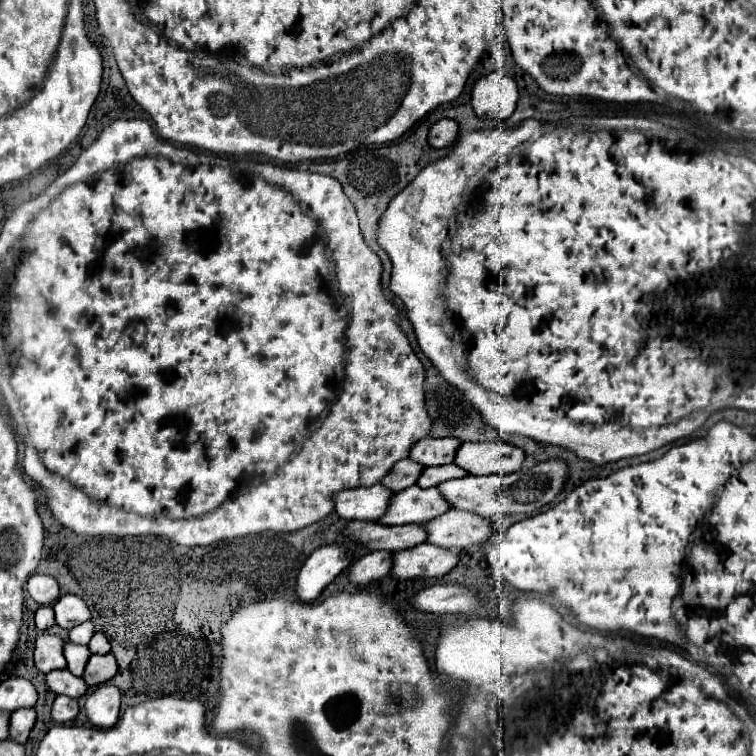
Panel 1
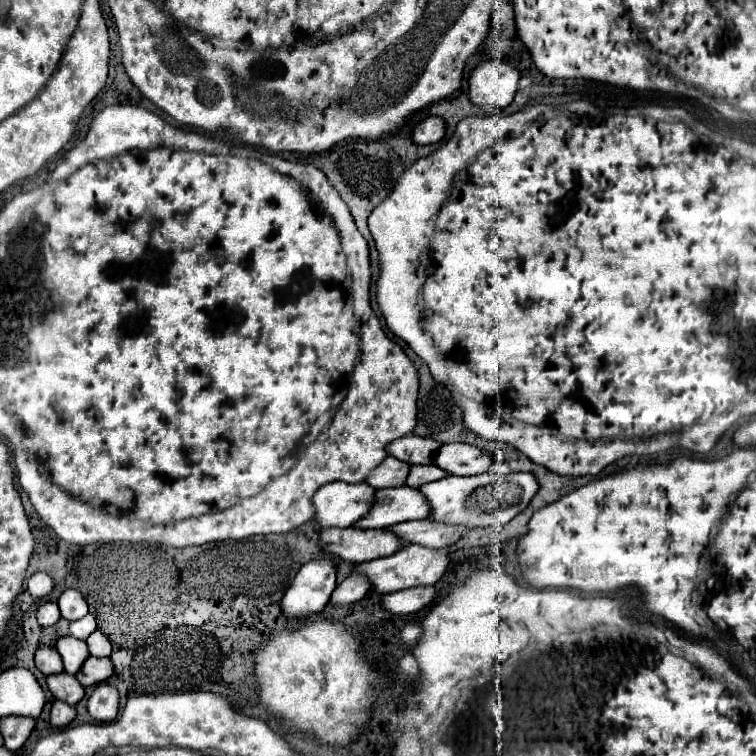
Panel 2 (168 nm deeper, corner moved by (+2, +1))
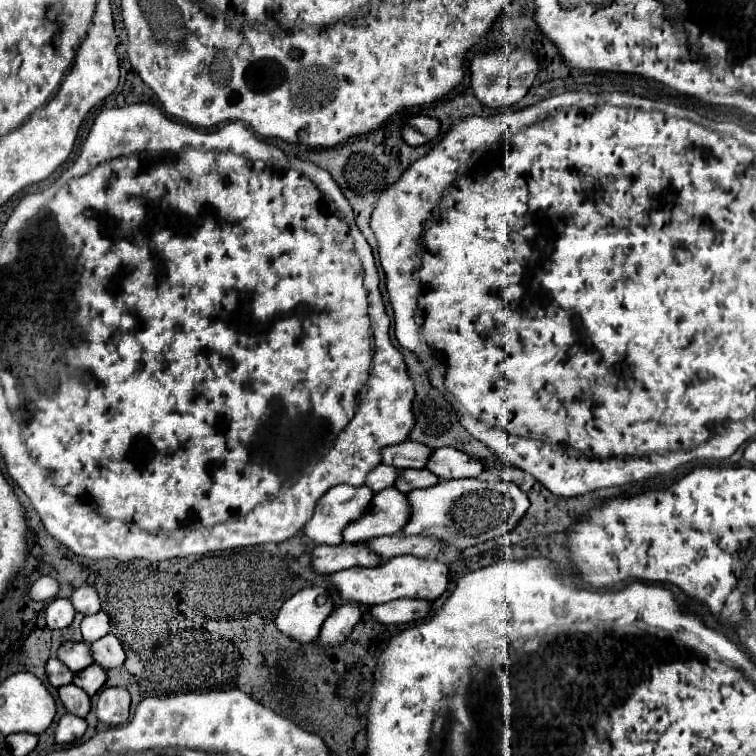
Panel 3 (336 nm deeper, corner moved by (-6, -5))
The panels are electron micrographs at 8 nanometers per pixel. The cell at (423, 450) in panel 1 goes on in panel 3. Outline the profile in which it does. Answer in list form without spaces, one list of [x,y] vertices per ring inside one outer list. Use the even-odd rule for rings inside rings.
[[[406,440],[402,444],[388,446],[382,450],[382,462],[400,470],[426,468],[430,456],[432,456],[432,450],[428,446],[420,442],[412,442],[412,440]]]

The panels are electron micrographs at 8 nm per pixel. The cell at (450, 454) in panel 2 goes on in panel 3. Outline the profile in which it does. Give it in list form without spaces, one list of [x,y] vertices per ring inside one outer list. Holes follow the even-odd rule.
[[[438,448],[432,452],[426,468],[438,478],[478,478],[484,464],[456,448]]]

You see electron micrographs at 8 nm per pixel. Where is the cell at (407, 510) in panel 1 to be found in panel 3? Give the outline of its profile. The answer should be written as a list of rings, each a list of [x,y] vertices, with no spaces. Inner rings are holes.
[[[386,488],[374,494],[370,510],[360,520],[348,524],[348,528],[344,530],[344,540],[354,544],[368,542],[370,538],[384,534],[398,534],[406,520],[410,520],[410,516],[412,506],[408,504],[406,494],[402,494],[398,488]]]

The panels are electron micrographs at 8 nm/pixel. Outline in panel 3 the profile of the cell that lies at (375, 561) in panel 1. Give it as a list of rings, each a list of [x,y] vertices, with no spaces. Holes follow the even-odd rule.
[[[340,604],[322,624],[322,632],[320,632],[320,642],[324,646],[338,646],[346,640],[346,636],[350,634],[350,630],[354,628],[354,624],[360,620],[360,608],[358,604]]]

